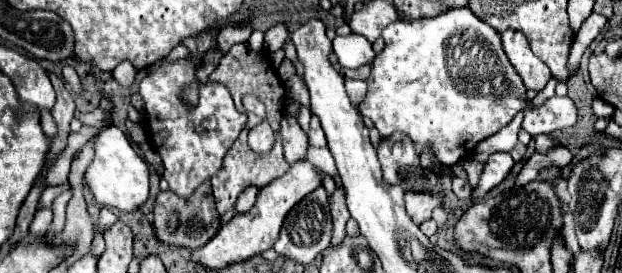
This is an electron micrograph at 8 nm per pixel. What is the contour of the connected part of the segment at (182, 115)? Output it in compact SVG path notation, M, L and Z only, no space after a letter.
M180 59L174 63L156 63L152 67L152 75L142 79L140 83L140 95L146 103L146 131L154 149L164 161L164 179L176 195L186 199L200 183L222 169L226 151L232 147L246 125L246 115L236 111L234 101L224 85L212 85L210 81L206 85L200 85L200 103L196 109L188 109L176 97L176 93L168 93L182 91L184 85L190 85L194 81L194 65Z

